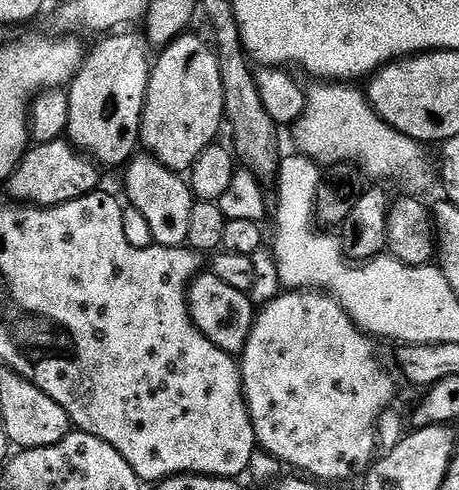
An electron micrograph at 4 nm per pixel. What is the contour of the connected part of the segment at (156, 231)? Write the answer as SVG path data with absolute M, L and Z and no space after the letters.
M152 156L141 157L134 157L124 171L128 205L143 212L147 224L151 224L151 236L156 245L185 246L187 228L191 225L191 212L195 201L192 189L178 171L167 169L159 159Z

